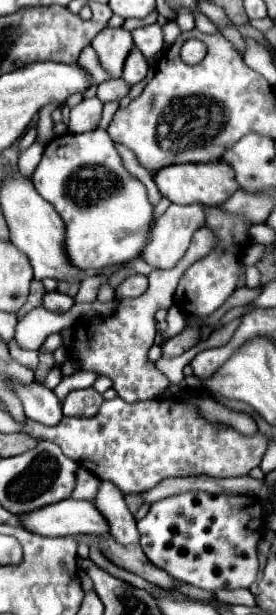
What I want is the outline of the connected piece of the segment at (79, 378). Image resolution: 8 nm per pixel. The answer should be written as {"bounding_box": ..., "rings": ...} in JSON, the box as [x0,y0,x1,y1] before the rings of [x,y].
{"bounding_box":[55,370,95,402],"rings":[[[79,370],[79,372],[75,372],[75,374],[71,374],[71,376],[65,376],[63,380],[61,380],[61,384],[55,388],[55,392],[57,392],[57,396],[61,398],[61,402],[63,402],[63,396],[69,392],[69,390],[75,389],[85,389],[93,386],[93,382],[95,382],[95,374],[93,372],[83,372],[83,370]]]}

